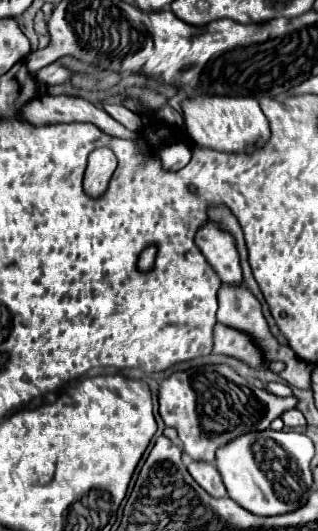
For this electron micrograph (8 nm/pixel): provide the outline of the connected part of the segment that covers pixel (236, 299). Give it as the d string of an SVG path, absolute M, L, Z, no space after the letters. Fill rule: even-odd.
M221 285L219 289L219 311L217 321L235 329L241 329L255 337L255 343L265 351L269 361L285 361L287 347L281 347L269 333L267 321L261 313L261 303L245 285Z

